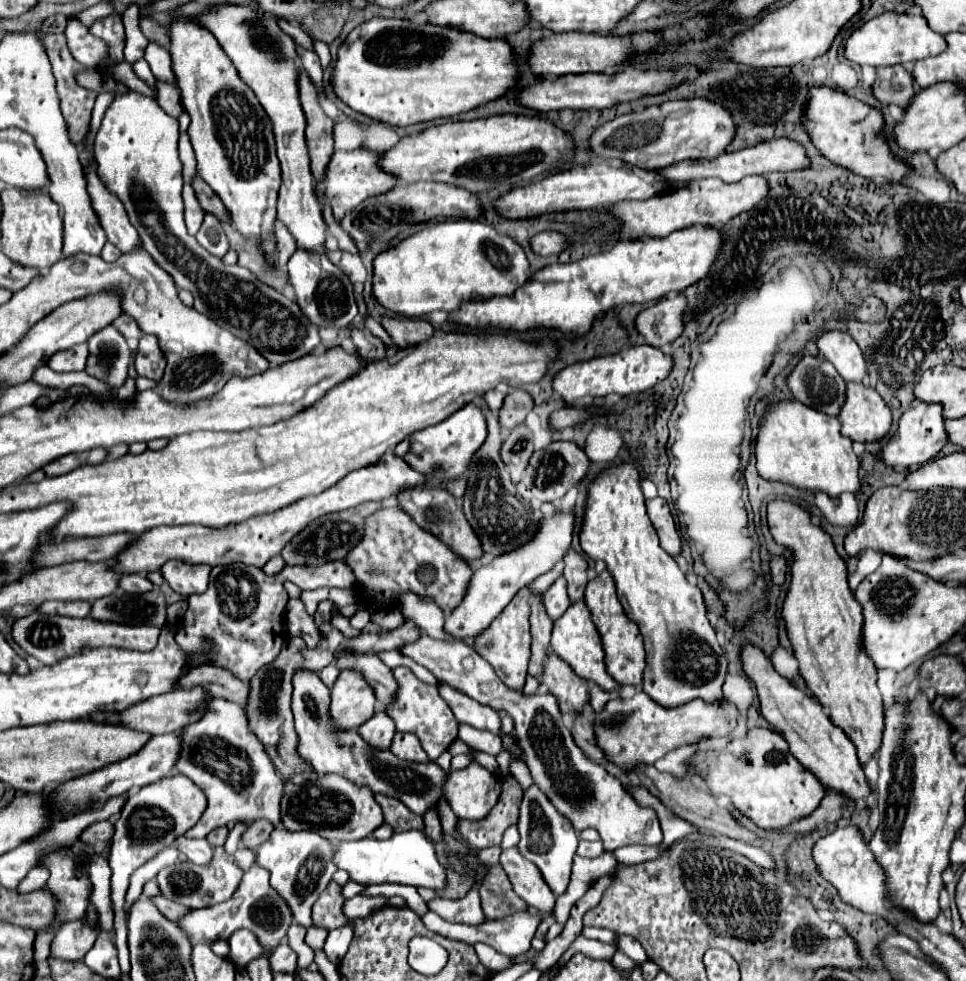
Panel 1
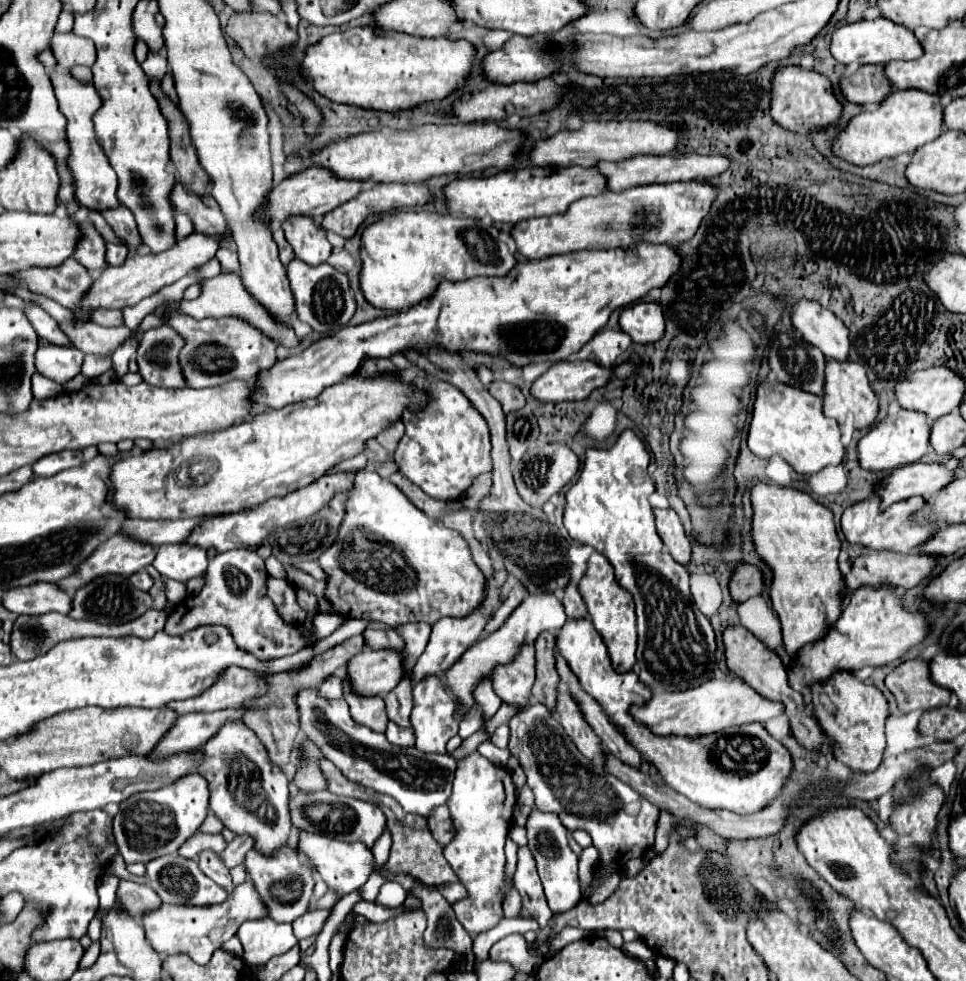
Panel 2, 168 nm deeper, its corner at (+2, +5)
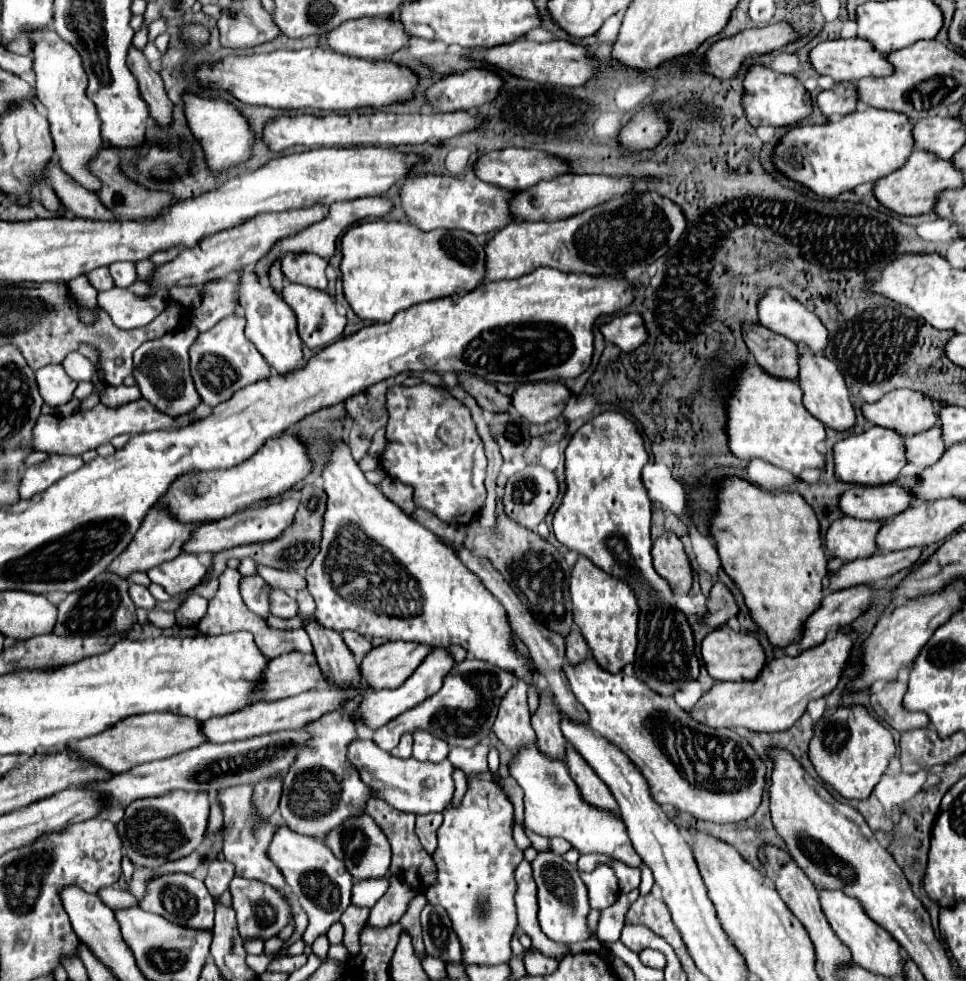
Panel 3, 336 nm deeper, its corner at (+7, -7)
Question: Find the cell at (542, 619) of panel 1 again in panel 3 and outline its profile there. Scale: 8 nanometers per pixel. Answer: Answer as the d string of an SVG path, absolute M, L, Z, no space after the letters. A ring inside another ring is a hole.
M545 688L539 694L539 706L531 716L531 726L537 734L537 746L547 756L563 758L565 738L561 732L561 712L555 706L553 694Z

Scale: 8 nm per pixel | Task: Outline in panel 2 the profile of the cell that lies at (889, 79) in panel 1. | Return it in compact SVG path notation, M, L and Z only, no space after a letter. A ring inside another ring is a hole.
M860 66L852 76L840 78L840 94L864 110L876 109L890 94L890 82L884 76L884 66Z

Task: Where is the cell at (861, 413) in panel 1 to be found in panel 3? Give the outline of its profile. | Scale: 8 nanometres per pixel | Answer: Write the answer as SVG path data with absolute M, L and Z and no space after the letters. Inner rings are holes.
M801 348L801 374L799 374L799 386L803 390L803 406L827 428L835 428L839 432L845 432L853 428L857 416L855 408L849 400L849 390L845 386L845 378L841 376L839 368L825 356L817 356L809 352L809 348Z

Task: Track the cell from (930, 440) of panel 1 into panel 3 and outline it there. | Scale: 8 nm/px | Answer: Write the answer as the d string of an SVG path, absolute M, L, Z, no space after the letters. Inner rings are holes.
M871 426L863 434L853 434L835 444L835 474L849 484L863 486L883 486L899 478L903 466L907 464L905 456L905 436L899 432Z

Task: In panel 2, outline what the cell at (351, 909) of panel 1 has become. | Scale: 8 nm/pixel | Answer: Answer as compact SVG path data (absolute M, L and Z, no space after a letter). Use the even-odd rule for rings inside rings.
M316 910L316 912L306 912L304 916L300 916L298 920L292 922L294 928L294 936L298 940L306 938L306 936L318 936L322 924L326 922L330 910Z

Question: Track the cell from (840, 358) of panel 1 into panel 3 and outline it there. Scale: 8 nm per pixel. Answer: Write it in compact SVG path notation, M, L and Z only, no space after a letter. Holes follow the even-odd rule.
M769 288L767 294L759 300L759 322L765 328L793 340L795 344L809 348L813 354L823 354L829 344L829 334L827 328L821 324L821 320L811 310L807 310L799 300L789 296L789 292L779 288Z

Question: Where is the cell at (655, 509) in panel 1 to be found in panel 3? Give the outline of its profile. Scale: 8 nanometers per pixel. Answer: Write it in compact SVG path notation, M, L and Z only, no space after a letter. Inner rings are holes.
M673 532L661 534L653 542L651 556L655 570L671 584L673 592L687 594L693 582L693 570L681 540Z

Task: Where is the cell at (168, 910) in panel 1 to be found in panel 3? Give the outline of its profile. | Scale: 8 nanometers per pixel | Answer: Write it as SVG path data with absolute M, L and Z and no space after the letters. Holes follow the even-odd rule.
M109 886L109 888L103 888L99 890L97 894L111 910L117 910L117 908L131 908L131 906L137 906L137 900L133 900L133 896L129 896L129 892L125 890L119 890L115 886Z

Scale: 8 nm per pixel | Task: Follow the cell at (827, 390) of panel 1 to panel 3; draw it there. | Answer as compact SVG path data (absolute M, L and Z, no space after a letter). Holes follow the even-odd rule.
M743 326L745 344L753 360L771 376L781 376L783 380L797 380L799 376L799 348L785 336L761 326Z

